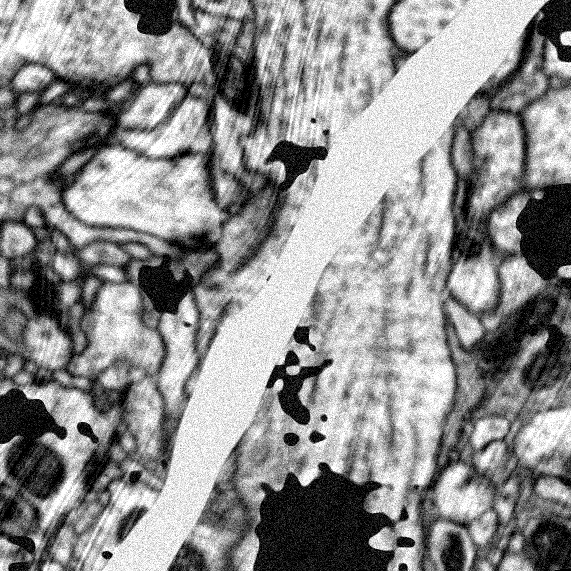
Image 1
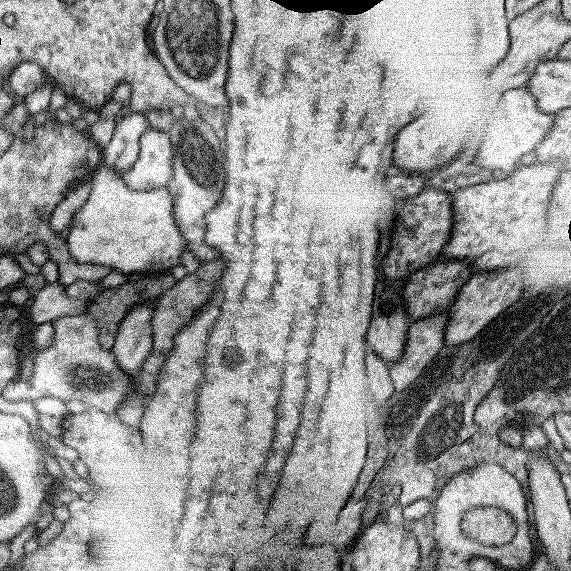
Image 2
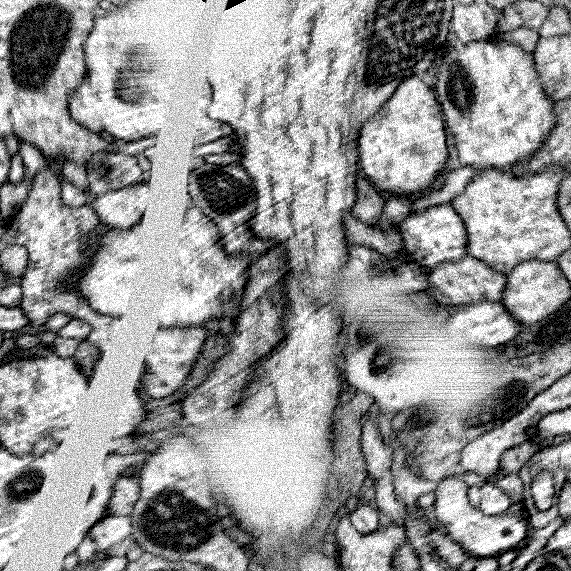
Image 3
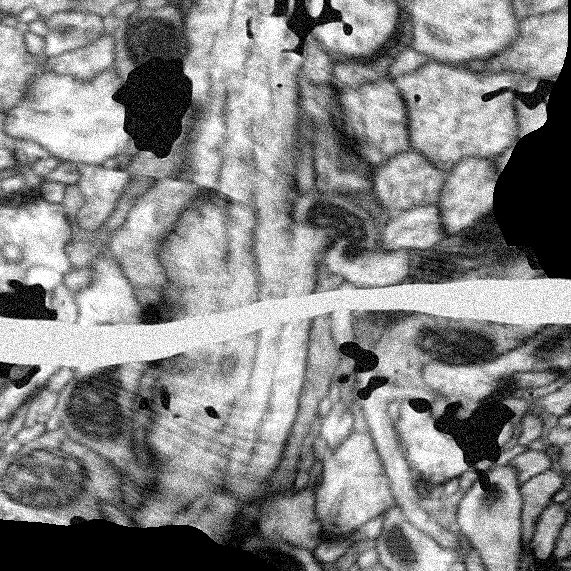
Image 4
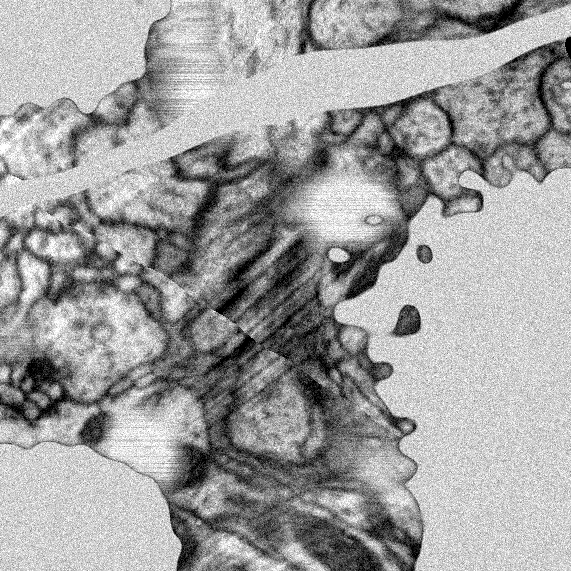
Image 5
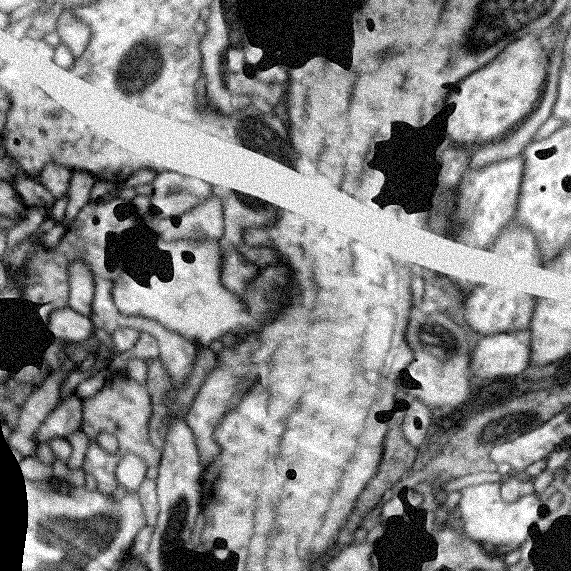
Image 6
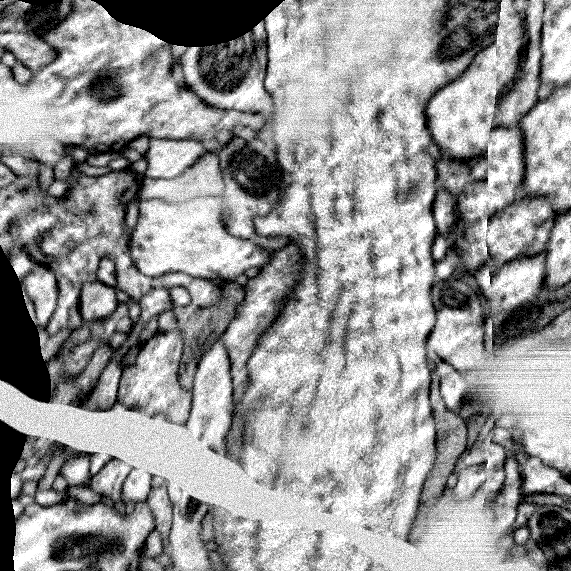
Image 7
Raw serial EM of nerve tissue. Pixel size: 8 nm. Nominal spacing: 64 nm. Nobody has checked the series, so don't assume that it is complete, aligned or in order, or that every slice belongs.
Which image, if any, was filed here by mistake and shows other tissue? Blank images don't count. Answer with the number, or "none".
none

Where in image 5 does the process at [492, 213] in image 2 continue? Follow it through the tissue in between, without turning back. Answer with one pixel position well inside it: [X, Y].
[492, 102]

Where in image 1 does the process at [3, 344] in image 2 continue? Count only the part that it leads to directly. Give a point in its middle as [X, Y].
[48, 344]

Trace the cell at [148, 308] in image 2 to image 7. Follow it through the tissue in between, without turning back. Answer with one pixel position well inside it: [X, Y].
[210, 418]

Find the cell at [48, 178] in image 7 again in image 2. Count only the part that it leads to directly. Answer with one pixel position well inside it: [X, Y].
[37, 101]

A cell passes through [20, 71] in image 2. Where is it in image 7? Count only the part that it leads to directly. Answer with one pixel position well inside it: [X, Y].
[47, 150]

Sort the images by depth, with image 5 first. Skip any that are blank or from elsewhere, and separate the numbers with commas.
5, 3, 4, 6, 7, 1, 2

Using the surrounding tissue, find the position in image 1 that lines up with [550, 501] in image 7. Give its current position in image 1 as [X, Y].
[547, 507]

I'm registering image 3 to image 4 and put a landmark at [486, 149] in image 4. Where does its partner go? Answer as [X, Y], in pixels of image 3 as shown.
[538, 257]

